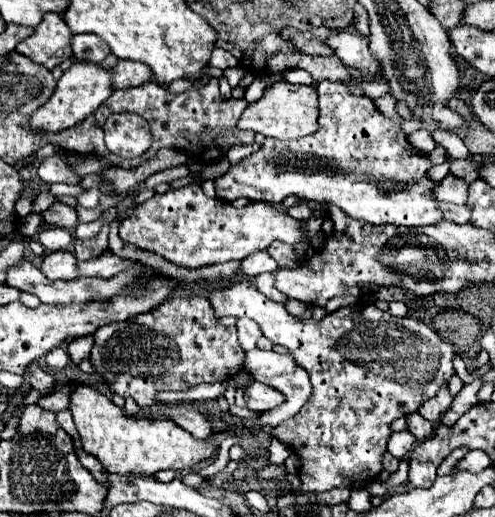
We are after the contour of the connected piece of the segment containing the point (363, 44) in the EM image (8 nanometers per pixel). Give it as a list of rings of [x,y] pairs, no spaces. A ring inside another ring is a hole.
[[[351,31],[333,33],[327,39],[327,45],[349,67],[365,71],[369,75],[377,75],[381,71],[381,65],[369,51],[369,39],[359,33],[351,33]]]

